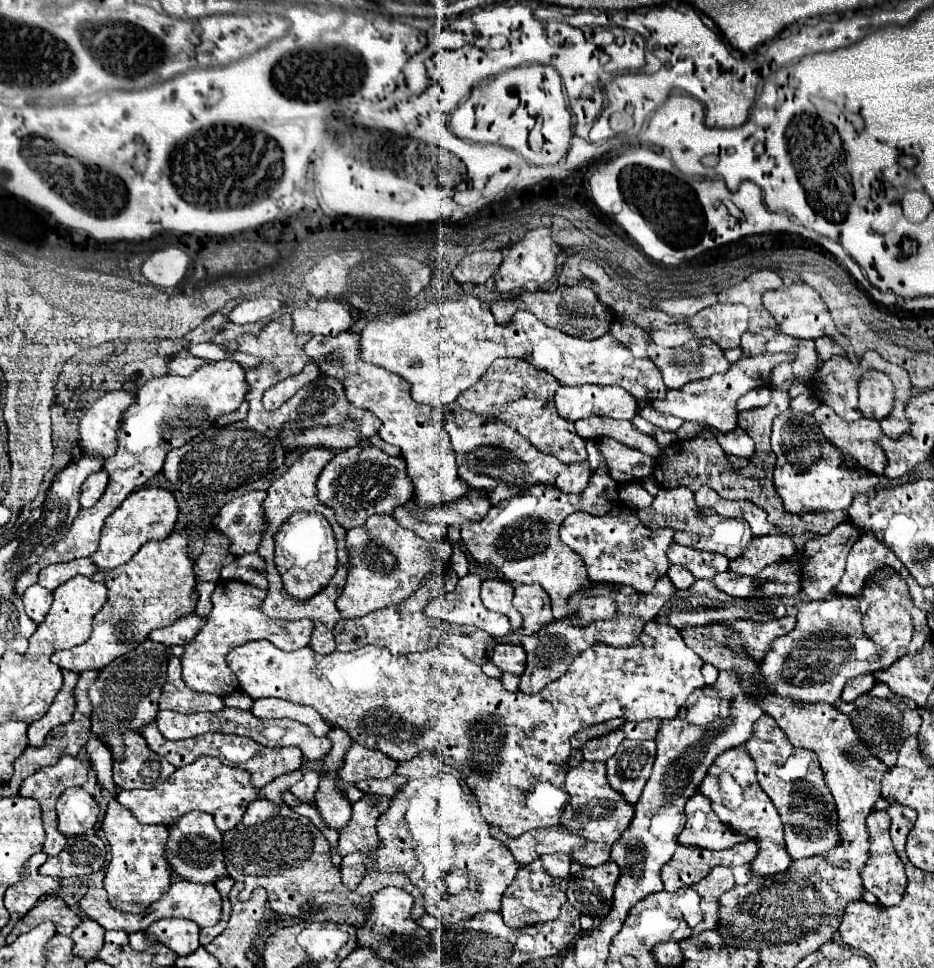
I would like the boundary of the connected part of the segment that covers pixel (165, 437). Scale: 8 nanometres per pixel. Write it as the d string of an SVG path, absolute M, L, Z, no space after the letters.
M235 361L207 363L189 377L163 375L147 381L135 391L135 403L123 413L121 429L117 431L117 453L105 459L105 471L109 473L109 485L95 507L81 509L73 519L69 533L55 545L51 545L35 565L27 567L17 579L17 593L21 595L29 585L37 583L37 575L43 567L63 561L73 561L79 557L89 557L99 545L99 533L105 519L135 491L135 487L149 481L163 467L165 455L185 445L191 437L205 431L223 413L229 413L241 405L249 385L245 381L245 371Z

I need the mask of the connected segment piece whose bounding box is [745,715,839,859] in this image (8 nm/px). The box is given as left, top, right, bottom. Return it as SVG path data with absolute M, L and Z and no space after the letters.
M771 715L761 717L753 737L749 743L745 743L745 747L757 765L757 779L761 789L771 797L785 825L787 853L793 859L805 859L825 853L829 847L837 845L839 837L835 801L823 781L817 755L809 749L793 747Z

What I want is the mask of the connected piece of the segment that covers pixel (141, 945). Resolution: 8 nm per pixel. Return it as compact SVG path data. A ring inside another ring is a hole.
M135 933L135 935L129 937L129 939L131 939L131 947L133 947L133 949L149 949L151 945L157 943L157 939L149 939L147 933Z

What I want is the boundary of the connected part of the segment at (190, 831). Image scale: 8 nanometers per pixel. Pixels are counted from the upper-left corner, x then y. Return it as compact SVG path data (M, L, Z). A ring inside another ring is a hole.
M203 811L187 813L169 827L165 859L175 871L175 875L191 883L217 883L219 879L227 877L225 859L223 859L223 835L215 827L213 817Z

